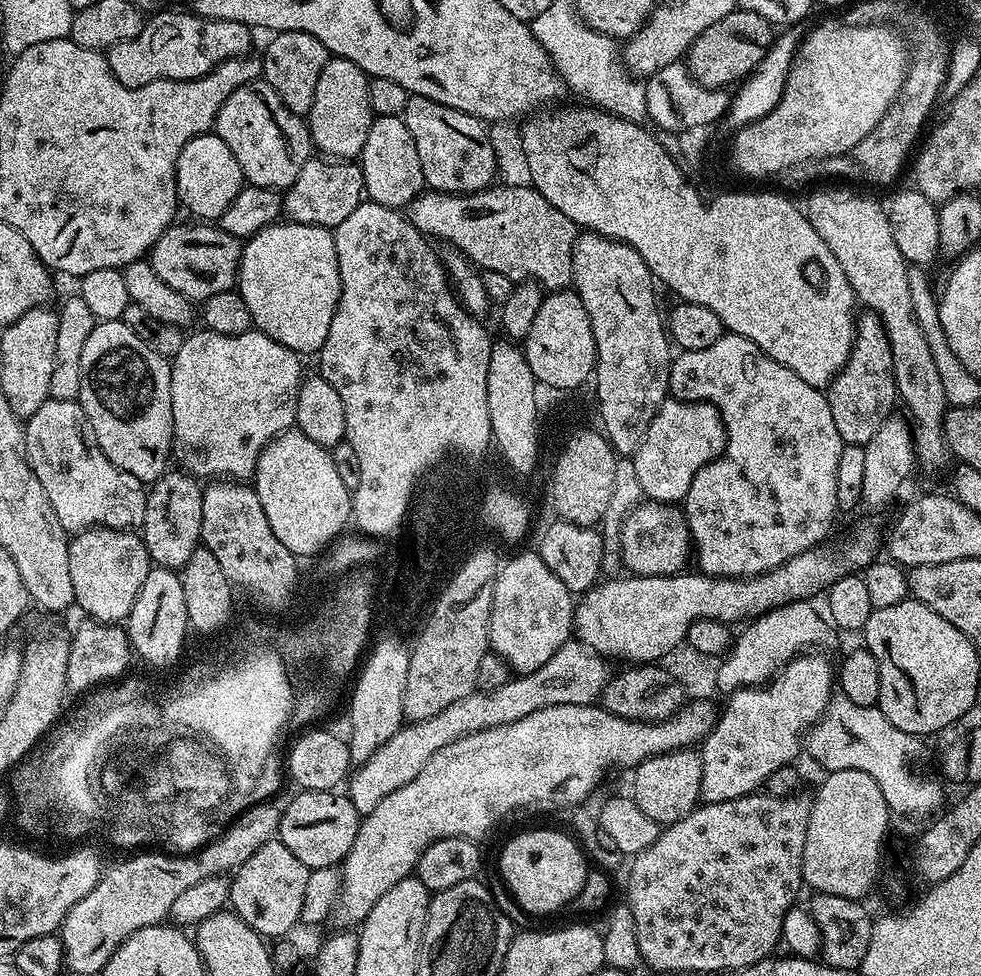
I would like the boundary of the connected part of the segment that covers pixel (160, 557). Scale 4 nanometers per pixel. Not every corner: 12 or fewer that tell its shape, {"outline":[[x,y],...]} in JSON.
{"outline":[[169,470],[138,532],[157,568],[182,569],[202,544],[204,488]]}

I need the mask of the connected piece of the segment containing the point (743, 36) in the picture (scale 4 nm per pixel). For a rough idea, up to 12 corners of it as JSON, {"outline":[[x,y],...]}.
{"outline":[[731,12],[686,53],[702,86],[752,75],[771,47],[766,18]]}

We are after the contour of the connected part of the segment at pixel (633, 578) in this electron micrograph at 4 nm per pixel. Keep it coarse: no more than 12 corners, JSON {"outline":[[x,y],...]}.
{"outline":[[860,528],[761,576],[624,574],[579,597],[575,639],[660,662],[699,620],[811,601],[877,559]]}

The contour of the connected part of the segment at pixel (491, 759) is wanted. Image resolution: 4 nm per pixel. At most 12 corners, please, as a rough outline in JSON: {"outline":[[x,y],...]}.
{"outline":[[711,699],[644,724],[546,706],[442,746],[342,865],[359,925],[434,842],[583,805],[611,768],[699,745]]}

